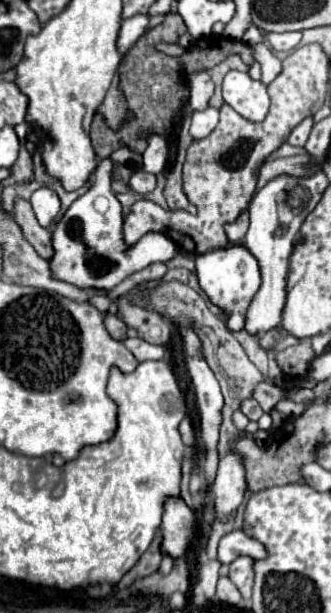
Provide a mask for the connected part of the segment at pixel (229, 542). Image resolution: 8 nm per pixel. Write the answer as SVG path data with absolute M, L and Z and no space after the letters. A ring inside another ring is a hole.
M233 530L219 540L217 560L221 564L231 564L237 556L251 556L259 560L259 558L265 558L267 552L263 550L263 544L259 540L243 534L243 530Z

